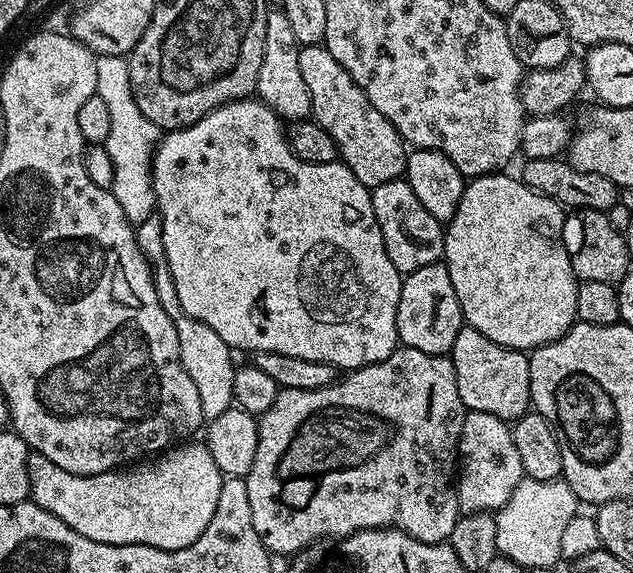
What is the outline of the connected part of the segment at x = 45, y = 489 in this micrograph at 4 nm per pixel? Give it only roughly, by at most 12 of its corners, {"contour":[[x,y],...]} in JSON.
{"contour":[[177,444],[79,477],[29,452],[30,500],[111,545],[190,547],[225,476]]}

